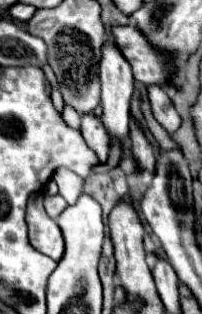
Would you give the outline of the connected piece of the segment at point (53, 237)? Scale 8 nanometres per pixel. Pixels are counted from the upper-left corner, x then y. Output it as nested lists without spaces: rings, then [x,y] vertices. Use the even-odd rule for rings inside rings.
[[[33,195],[27,207],[27,225],[29,225],[29,241],[31,245],[51,257],[53,261],[61,261],[65,253],[65,243],[61,229],[43,209],[43,195]]]

